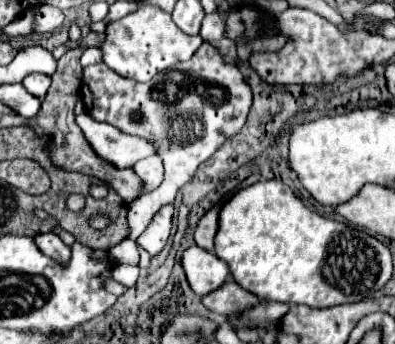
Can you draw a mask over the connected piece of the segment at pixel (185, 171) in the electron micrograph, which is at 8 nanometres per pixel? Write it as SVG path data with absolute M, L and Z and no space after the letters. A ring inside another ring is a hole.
M202 43L192 59L184 63L182 71L186 81L194 81L198 87L166 87L168 71L154 75L146 83L138 83L116 75L104 63L84 69L82 101L88 115L96 121L120 127L128 135L148 139L164 163L164 181L160 189L128 204L128 238L133 240L138 239L162 205L174 203L178 189L192 179L198 165L206 161L230 135L236 135L242 129L252 105L252 91L244 83L238 67L234 63L226 63L210 43ZM192 115L198 115L198 119L190 121Z

